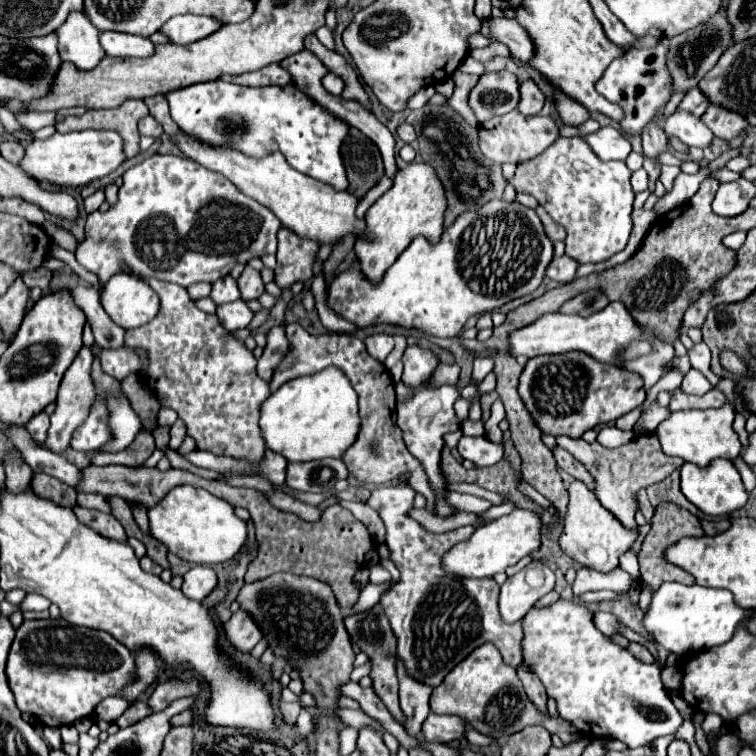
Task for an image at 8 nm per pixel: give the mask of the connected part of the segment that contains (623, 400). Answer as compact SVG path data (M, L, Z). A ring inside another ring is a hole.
M568 352L564 356L536 356L528 360L520 376L518 394L542 434L570 438L582 438L586 430L618 420L640 406L646 398L640 376L614 364L592 360L592 356L584 356L584 352Z

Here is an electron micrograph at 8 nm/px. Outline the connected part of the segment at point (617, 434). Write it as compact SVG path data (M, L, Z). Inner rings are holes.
M604 426L598 434L598 442L606 448L616 448L634 438L632 430L620 430L618 426Z

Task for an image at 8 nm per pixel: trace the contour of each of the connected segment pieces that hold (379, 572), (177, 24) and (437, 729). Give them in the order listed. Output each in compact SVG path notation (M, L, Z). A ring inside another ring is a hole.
M378 564L370 566L370 582L372 584L384 584L384 582L390 582L390 572L380 568Z
M184 14L184 16L174 16L170 18L160 32L172 42L172 44L192 44L196 40L202 40L204 36L210 36L212 32L216 32L220 28L220 22L206 18L206 16L192 16L192 14Z
M430 714L422 726L422 734L426 742L442 742L450 744L454 740L462 740L466 736L466 722L460 716L440 716Z

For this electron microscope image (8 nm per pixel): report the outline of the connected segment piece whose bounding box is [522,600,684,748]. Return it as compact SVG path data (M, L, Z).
M560 600L548 608L532 608L524 616L524 662L528 662L534 674L542 680L550 698L558 704L558 714L568 720L582 736L600 738L610 736L638 748L652 742L658 736L674 734L682 726L682 716L670 700L670 694L660 682L660 668L656 664L638 662L626 648L616 646L604 636L592 622L592 612L578 602Z

